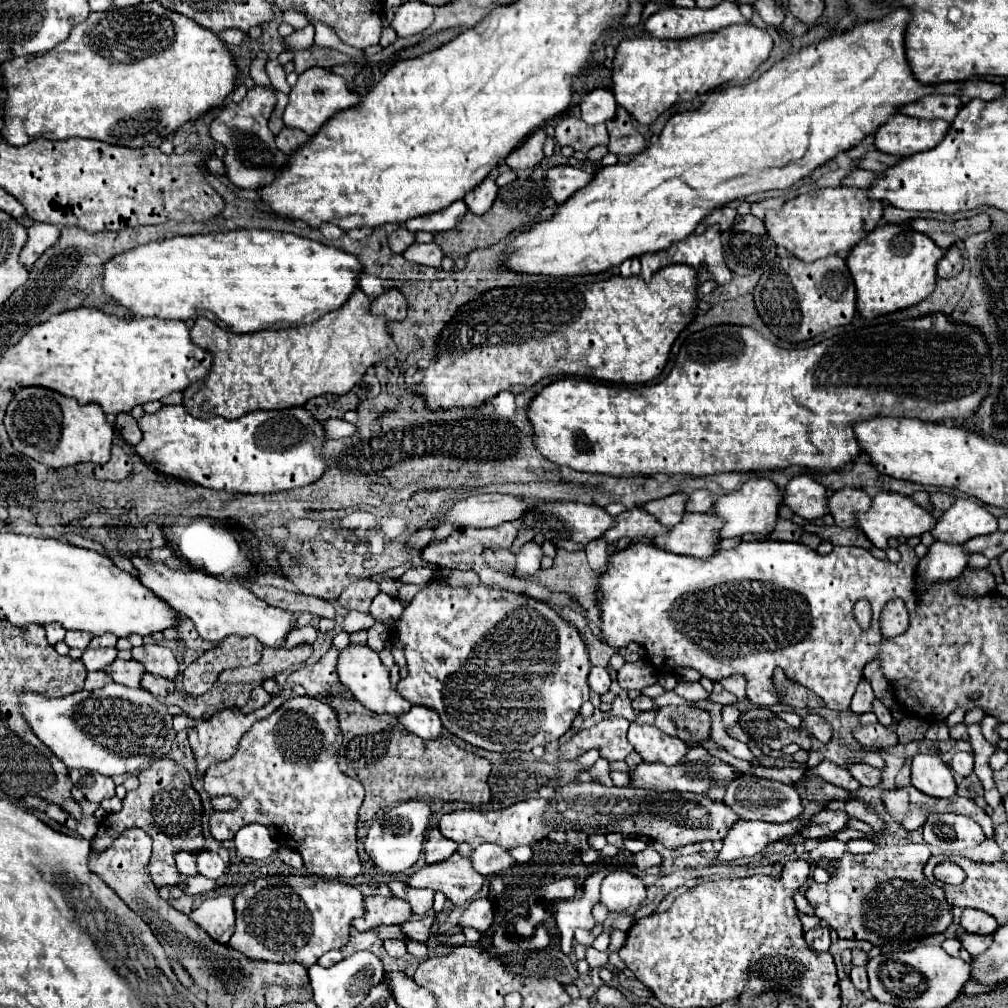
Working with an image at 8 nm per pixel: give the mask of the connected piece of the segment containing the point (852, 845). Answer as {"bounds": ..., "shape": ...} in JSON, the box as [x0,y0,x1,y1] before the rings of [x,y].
{"bounds":[845,839,874,854],"shape":[[[866,839],[850,840],[845,843],[845,846],[853,854],[870,853],[874,849],[873,843]]]}

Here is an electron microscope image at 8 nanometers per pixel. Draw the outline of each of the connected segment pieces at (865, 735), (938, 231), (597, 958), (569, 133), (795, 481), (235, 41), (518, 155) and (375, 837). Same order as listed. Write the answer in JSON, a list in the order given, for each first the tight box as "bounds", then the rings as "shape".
[{"bounds":[853,723,897,749],"shape":[[[873,723],[873,725],[857,725],[853,729],[853,737],[865,745],[865,747],[877,747],[877,749],[885,749],[885,747],[893,747],[897,745],[897,735],[879,725],[879,723]]]},{"bounds":[911,213,991,249],"shape":[[[987,213],[973,215],[969,219],[959,219],[959,221],[935,221],[935,219],[915,219],[911,227],[919,229],[921,233],[927,233],[941,249],[949,249],[953,243],[971,237],[975,233],[983,233],[991,227],[991,219]]]},{"bounds":[585,947,607,967],"shape":[[[593,947],[587,949],[585,959],[587,959],[589,967],[603,967],[603,965],[607,965],[607,953],[601,953],[601,951],[593,949]]]},{"bounds":[555,117,607,153],"shape":[[[563,117],[555,127],[555,139],[559,145],[569,145],[575,151],[587,153],[595,145],[607,145],[607,129],[605,125],[587,125],[583,119],[577,117]]]},{"bounds":[783,475,827,519],"shape":[[[807,475],[793,477],[783,489],[783,505],[803,519],[817,519],[827,509],[827,489]]]},{"bounds":[219,29,245,45],"shape":[[[225,29],[219,33],[221,41],[225,41],[227,45],[241,45],[245,41],[245,33],[243,31],[237,31],[237,29]]]},{"bounds":[505,129,545,171],"shape":[[[537,129],[531,137],[527,137],[527,141],[523,141],[523,145],[519,145],[519,149],[515,149],[505,163],[513,169],[513,171],[527,171],[537,167],[543,161],[543,145],[545,145],[545,131]]]},{"bounds":[363,799,431,873],"shape":[[[415,799],[399,803],[395,807],[377,813],[363,841],[363,847],[369,853],[369,857],[375,861],[375,865],[379,865],[385,873],[401,873],[419,859],[421,843],[427,835],[429,825],[431,825],[431,809],[427,803]]]}]

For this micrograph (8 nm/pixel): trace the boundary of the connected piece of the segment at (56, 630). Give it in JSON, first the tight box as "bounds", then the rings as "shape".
{"bounds":[45,623,65,645],"shape":[[[49,623],[49,625],[45,625],[45,631],[47,631],[47,641],[49,641],[51,645],[63,641],[63,637],[65,637],[65,629],[63,629],[59,623]]]}

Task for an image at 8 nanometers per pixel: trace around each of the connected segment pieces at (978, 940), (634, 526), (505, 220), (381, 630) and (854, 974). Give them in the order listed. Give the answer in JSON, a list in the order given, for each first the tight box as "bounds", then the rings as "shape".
[{"bounds":[959,933,993,957],"shape":[[[963,933],[959,939],[961,939],[963,947],[965,947],[973,957],[981,955],[983,951],[987,951],[987,949],[991,947],[991,943],[993,943],[993,935],[973,935],[973,933]]]},{"bounds":[601,507,667,543],"shape":[[[633,507],[629,511],[623,511],[615,517],[615,525],[605,531],[605,535],[601,539],[605,539],[605,543],[615,543],[621,537],[629,537],[629,539],[637,539],[637,537],[657,537],[663,535],[667,531],[667,527],[659,525],[659,521],[655,521],[655,517],[649,517],[645,509],[641,507]]]},{"bounds":[435,177,549,259],"shape":[[[527,177],[515,179],[513,183],[499,189],[499,195],[497,195],[495,203],[493,203],[493,207],[485,215],[473,215],[471,211],[467,211],[463,221],[455,229],[437,233],[435,243],[439,243],[443,253],[447,257],[451,257],[451,259],[467,257],[471,251],[475,251],[479,247],[497,245],[499,241],[503,241],[515,229],[529,227],[529,225],[537,223],[539,213],[547,207],[547,199],[549,199],[549,193],[545,191],[545,187],[541,183],[537,183],[533,179],[527,179]]]},{"bounds":[367,622,389,653],"shape":[[[376,622],[368,631],[367,645],[375,652],[379,653],[386,646],[389,632],[382,623]]]},{"bounds":[849,967,869,991],"shape":[[[853,967],[853,969],[851,969],[851,973],[849,973],[849,977],[851,977],[853,985],[855,985],[859,991],[865,991],[865,989],[869,987],[869,983],[867,983],[867,971],[865,971],[865,967]]]}]

